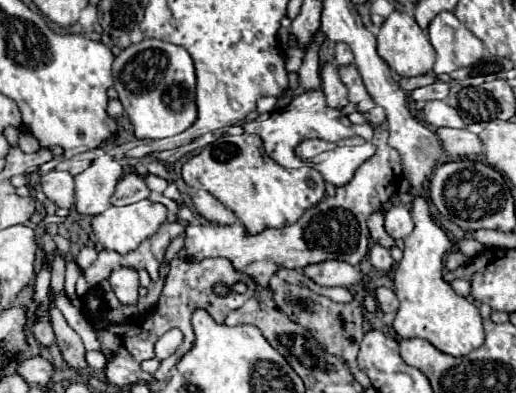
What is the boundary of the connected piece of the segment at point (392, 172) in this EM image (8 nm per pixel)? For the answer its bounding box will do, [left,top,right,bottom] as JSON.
[185,125,401,285]

